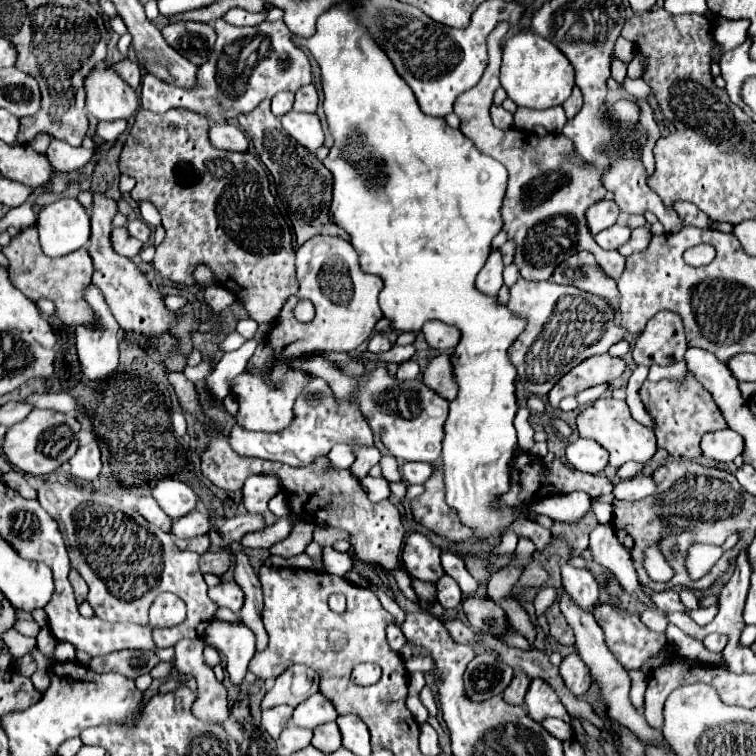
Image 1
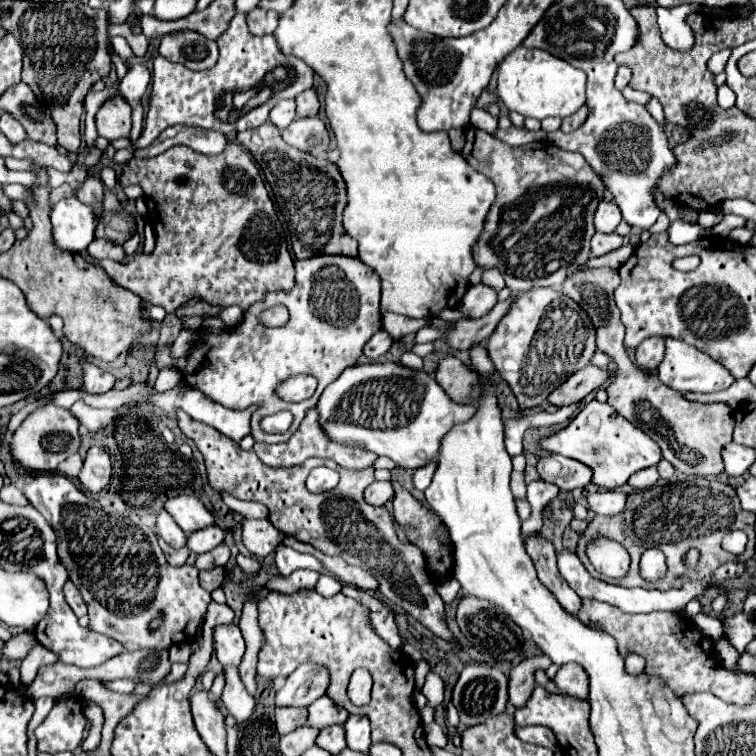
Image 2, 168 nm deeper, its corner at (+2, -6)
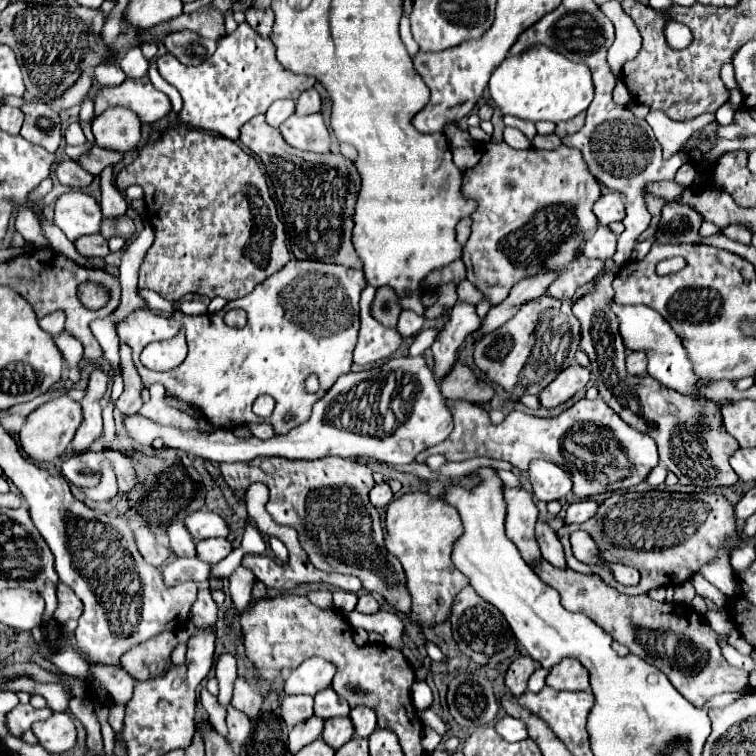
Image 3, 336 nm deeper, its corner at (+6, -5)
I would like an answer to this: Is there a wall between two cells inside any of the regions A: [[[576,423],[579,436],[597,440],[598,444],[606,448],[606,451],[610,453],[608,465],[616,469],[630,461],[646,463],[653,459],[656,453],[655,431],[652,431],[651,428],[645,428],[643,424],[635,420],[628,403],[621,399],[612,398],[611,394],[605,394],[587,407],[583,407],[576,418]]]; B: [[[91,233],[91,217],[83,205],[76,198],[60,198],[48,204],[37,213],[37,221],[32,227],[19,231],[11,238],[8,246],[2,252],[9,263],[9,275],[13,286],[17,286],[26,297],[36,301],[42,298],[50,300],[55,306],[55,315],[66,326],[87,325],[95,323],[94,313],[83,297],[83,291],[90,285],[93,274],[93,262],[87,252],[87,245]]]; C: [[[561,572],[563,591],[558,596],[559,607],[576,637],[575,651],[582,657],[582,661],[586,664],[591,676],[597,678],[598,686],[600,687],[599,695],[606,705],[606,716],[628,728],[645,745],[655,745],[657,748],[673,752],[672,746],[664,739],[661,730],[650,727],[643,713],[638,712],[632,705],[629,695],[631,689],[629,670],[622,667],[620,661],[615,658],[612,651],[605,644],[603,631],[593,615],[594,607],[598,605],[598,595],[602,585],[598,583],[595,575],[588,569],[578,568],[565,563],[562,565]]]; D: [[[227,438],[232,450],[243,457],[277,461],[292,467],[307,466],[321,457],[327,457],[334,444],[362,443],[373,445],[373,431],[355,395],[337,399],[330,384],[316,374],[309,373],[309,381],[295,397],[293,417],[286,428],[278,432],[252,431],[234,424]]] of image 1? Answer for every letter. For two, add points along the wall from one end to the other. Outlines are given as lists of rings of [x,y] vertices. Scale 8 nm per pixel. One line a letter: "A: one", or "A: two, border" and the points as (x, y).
A: one
B: two, border (35, 225), (39, 245), (50, 257), (65, 255), (79, 247), (86, 247)
C: two, border (563, 591), (576, 606), (583, 610), (592, 611)
D: one

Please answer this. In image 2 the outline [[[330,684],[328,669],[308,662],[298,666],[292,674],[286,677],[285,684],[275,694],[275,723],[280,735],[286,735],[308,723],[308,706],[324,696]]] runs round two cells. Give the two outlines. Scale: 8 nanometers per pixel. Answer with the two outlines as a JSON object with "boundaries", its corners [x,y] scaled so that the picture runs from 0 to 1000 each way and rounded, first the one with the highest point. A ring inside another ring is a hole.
{"boundaries":[[[[407,876],[394,881],[378,896],[377,905],[364,918],[364,934],[407,935],[429,921],[437,905],[434,885]]],[[[374,934],[364,937],[365,966],[370,972],[378,972],[407,956],[407,937]]]]}

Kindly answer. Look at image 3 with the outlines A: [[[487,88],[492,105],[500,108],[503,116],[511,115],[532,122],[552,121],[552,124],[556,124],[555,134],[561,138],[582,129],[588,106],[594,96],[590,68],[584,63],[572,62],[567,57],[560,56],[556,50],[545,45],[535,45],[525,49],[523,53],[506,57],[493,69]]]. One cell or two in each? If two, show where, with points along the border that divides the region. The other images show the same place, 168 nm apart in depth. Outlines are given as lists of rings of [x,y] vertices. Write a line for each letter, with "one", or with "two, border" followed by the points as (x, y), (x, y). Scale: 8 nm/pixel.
A: two, border (585, 112), (582, 111), (574, 117), (556, 124)

